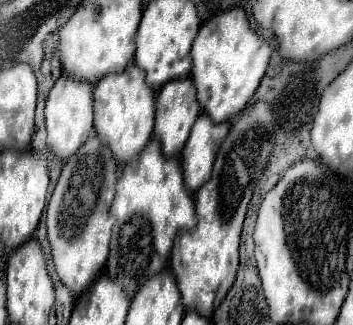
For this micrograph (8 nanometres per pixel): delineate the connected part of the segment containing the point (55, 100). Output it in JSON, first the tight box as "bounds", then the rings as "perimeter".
{"bounds":[45,74,93,160],"perimeter":[[[61,74],[47,96],[45,126],[49,150],[57,158],[67,160],[71,154],[75,154],[75,150],[79,150],[93,128],[93,84],[77,80],[69,74]]]}

